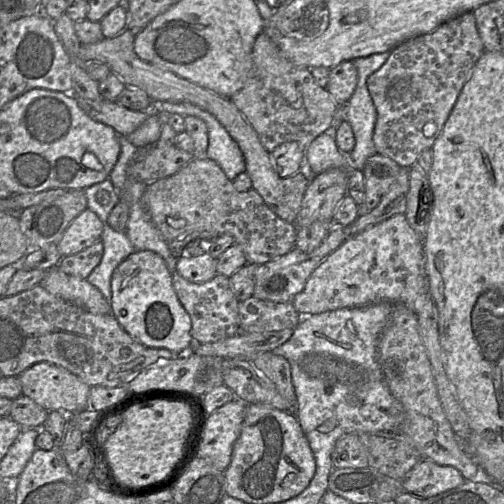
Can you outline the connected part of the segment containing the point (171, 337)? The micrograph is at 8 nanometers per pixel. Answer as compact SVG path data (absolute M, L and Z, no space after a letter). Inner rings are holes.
M134 251L124 259L111 276L111 314L137 342L149 348L164 348L174 354L185 354L191 345L191 319L178 300L172 274L165 261L153 251Z

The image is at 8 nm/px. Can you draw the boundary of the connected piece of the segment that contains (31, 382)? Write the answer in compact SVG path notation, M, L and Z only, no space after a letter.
M39 362L23 371L19 376L22 395L32 399L47 411L61 411L65 414L74 414L89 407L90 387L77 376L63 367Z

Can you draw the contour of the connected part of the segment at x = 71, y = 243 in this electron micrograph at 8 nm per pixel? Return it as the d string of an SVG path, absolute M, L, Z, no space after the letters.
M86 208L64 231L57 243L62 257L79 253L100 240L103 224L97 214Z

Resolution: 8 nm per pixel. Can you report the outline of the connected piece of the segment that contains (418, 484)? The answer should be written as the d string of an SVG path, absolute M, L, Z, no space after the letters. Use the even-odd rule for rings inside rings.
M421 459L401 483L406 493L426 499L456 488L464 481L464 477L456 468Z

